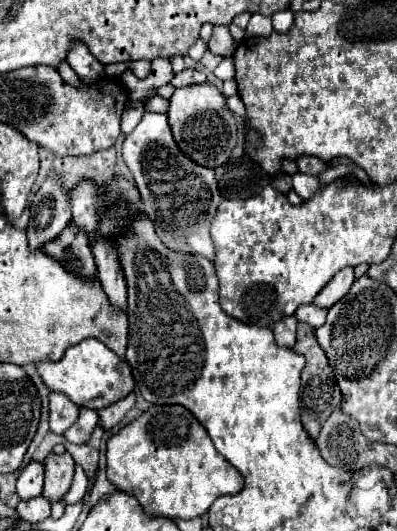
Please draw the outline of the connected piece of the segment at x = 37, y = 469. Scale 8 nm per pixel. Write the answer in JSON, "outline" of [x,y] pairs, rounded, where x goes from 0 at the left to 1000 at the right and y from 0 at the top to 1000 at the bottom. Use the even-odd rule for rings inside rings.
{"outline":[[[76,870],[45,896],[45,911],[40,911],[45,934],[71,942],[71,938],[91,938],[106,930],[111,923],[111,874],[101,870]]]}

